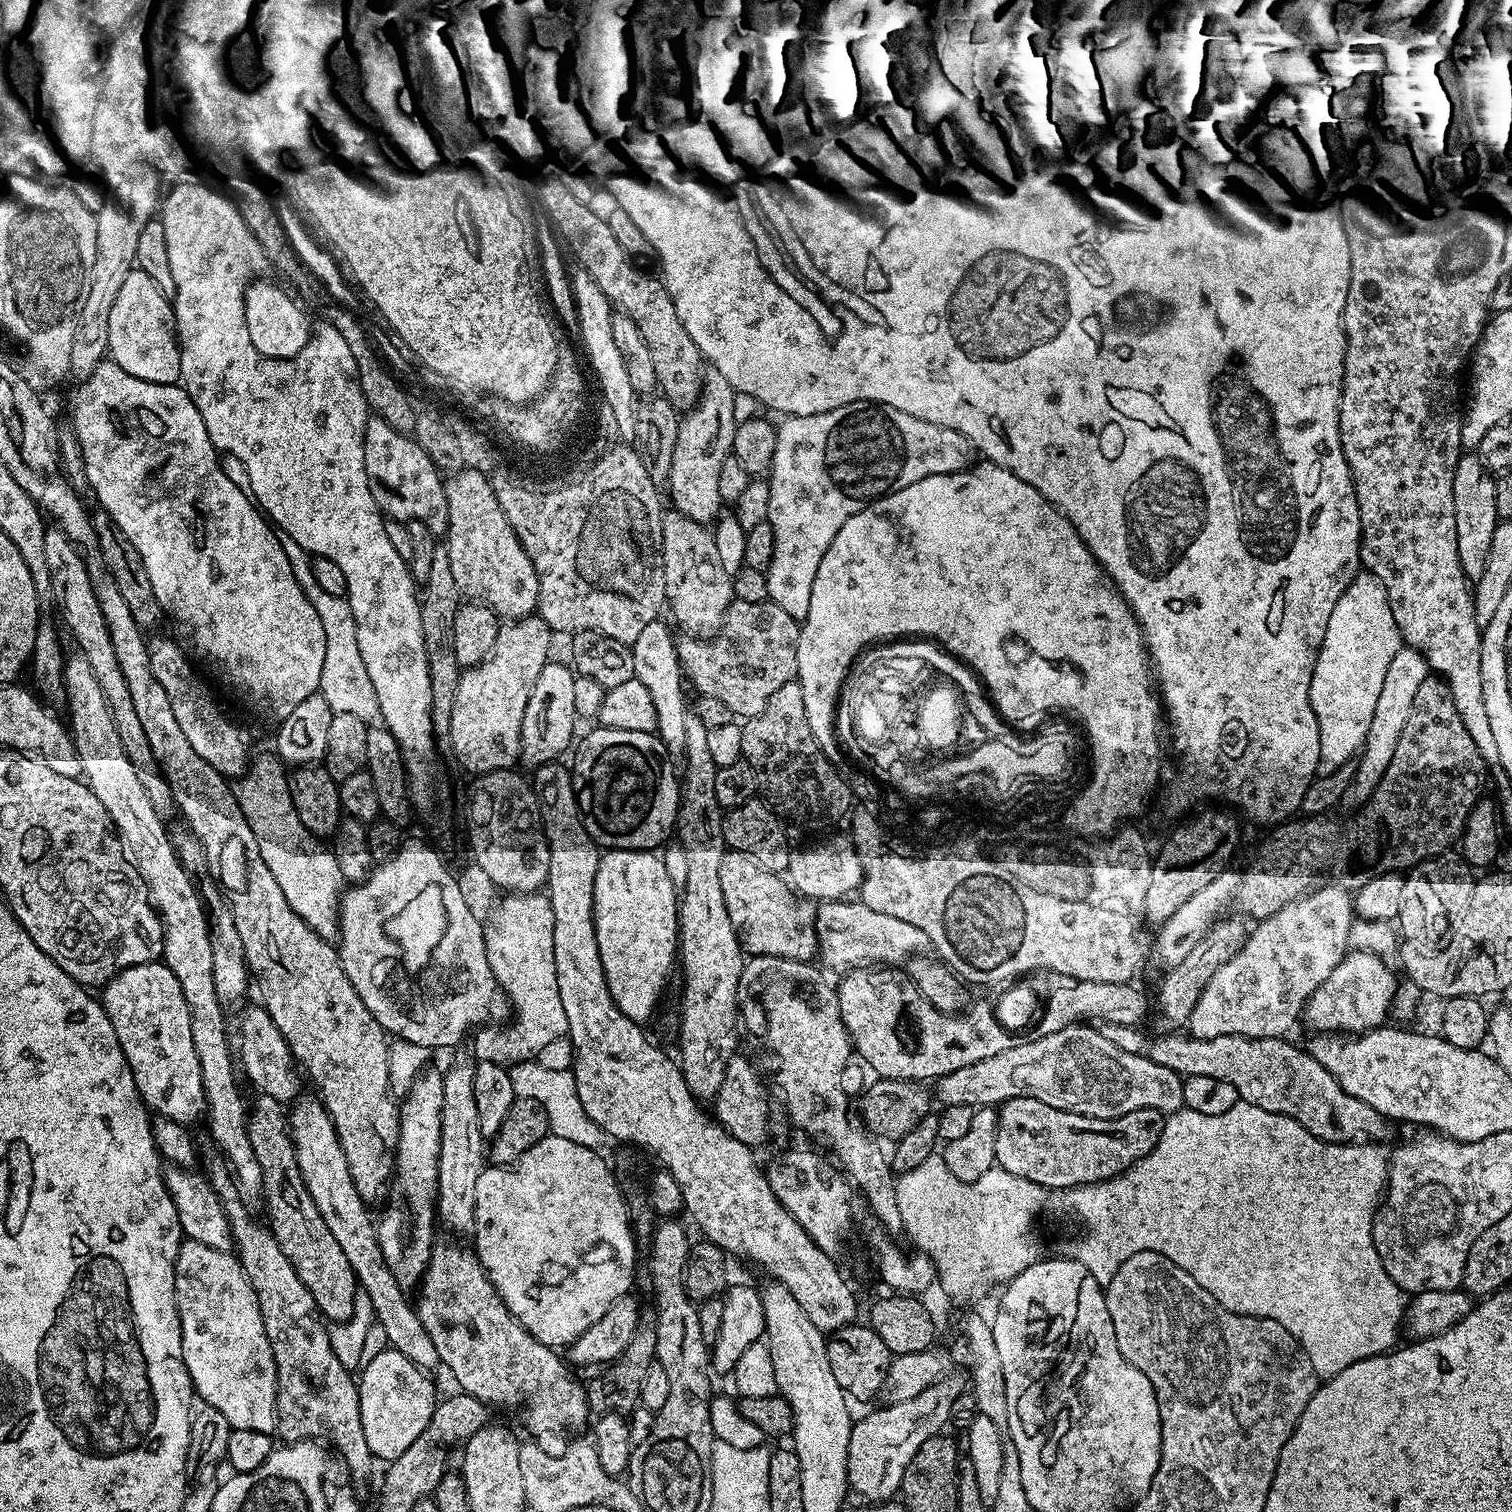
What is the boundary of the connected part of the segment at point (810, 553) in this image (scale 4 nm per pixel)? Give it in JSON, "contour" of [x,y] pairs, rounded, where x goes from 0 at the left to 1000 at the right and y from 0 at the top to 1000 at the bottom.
{"contour":[[[570,265],[560,269],[550,270],[544,274],[522,275],[517,278],[515,278],[513,284],[511,312],[507,315],[509,321],[509,337],[507,346],[511,350],[511,371],[508,372],[507,376],[508,397],[517,401],[517,403],[520,403],[520,406],[522,406],[522,409],[531,411],[533,406],[536,406],[536,392],[538,388],[538,382],[541,380],[541,374],[544,372],[546,364],[549,364],[549,358],[552,358],[554,351],[557,351],[557,348],[560,348],[560,343],[565,343],[565,340],[571,339],[573,333],[581,331],[583,328],[592,326],[604,319],[610,319],[610,316],[615,316],[618,313],[631,313],[638,312],[638,310],[644,309],[644,297],[643,293],[634,284],[628,284],[626,282],[618,282],[618,279],[610,279],[610,276],[604,276],[604,274],[597,274],[597,271],[586,270],[584,267],[572,267]]]}

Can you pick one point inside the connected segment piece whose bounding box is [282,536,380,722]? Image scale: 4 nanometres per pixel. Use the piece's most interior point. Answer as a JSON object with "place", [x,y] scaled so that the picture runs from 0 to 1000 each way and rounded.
{"place":[228,452]}

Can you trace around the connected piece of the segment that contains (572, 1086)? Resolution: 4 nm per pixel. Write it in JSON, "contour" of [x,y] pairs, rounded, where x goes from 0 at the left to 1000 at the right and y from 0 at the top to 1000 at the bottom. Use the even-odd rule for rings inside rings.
{"contour":[[[354,702],[340,703],[337,706],[339,721],[342,726],[347,725],[349,728],[355,728],[356,732],[361,736],[364,748],[371,751],[371,755],[384,759],[396,760],[396,757],[401,754],[401,749],[396,743],[392,742],[386,733],[386,729],[381,722],[381,713],[378,708],[361,708],[361,705]]]}

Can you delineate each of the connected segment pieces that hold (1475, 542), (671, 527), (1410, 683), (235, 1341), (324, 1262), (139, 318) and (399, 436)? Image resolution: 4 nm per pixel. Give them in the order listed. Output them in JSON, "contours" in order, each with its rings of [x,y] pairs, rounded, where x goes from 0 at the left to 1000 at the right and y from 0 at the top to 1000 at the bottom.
{"contours":[[[[966,301],[962,311],[962,351],[964,353],[964,369],[967,372],[967,377],[974,385],[979,384],[980,377],[983,377],[985,358],[988,356],[989,347],[993,345],[988,329],[989,323],[987,313],[984,312],[978,301]]],[[[446,337],[440,338],[438,339],[439,345],[438,345],[438,372],[439,372],[439,396],[440,397],[441,404],[444,404],[444,407],[453,415],[454,420],[458,422],[470,422],[476,417],[476,415],[479,413],[479,407],[482,401],[484,400],[485,396],[484,393],[484,382],[483,380],[480,380],[479,376],[478,374],[476,367],[475,364],[472,362],[472,356],[471,355],[471,349],[462,347],[460,344],[458,344],[455,341],[452,341],[450,339]]],[[[927,427],[925,433],[922,433],[922,438],[917,443],[917,451],[914,451],[914,457],[911,459],[911,467],[909,467],[909,475],[906,475],[905,491],[899,498],[896,507],[896,515],[889,522],[888,531],[892,531],[894,536],[907,528],[911,517],[914,517],[914,512],[917,512],[917,507],[919,507],[919,501],[922,501],[922,495],[925,494],[925,488],[933,476],[933,470],[935,470],[935,462],[938,454],[943,451],[946,442],[943,435],[938,430]]],[[[126,819],[121,821],[122,823],[119,825],[119,829],[115,831],[115,843],[113,845],[115,848],[115,861],[116,862],[116,868],[119,872],[119,884],[120,885],[120,898],[123,906],[127,912],[127,917],[129,923],[132,925],[136,927],[142,933],[147,933],[147,936],[149,940],[155,944],[160,946],[171,946],[178,948],[183,946],[183,902],[180,897],[179,888],[176,885],[176,880],[174,877],[173,869],[171,866],[171,862],[169,860],[169,856],[166,852],[166,848],[161,842],[158,833],[153,827],[147,825],[140,825],[136,823],[132,823]]],[[[167,737],[165,743],[168,765],[173,772],[175,780],[173,792],[175,791],[175,795],[177,796],[177,804],[180,806],[179,816],[183,820],[187,829],[194,836],[197,845],[206,854],[210,866],[218,874],[229,874],[233,870],[233,859],[235,857],[235,852],[237,854],[235,841],[229,834],[221,816],[218,816],[216,813],[210,798],[206,794],[206,788],[202,787],[201,780],[197,774],[193,752],[177,738]]],[[[88,177],[73,204],[71,232],[83,247],[103,254],[116,254],[119,251],[119,228],[116,222],[116,207],[112,196],[104,192],[102,184],[93,177]]],[[[244,277],[241,285],[241,305],[247,332],[255,342],[268,345],[276,344],[290,356],[296,353],[296,335],[292,310],[274,290],[261,284],[253,277]]]]}

